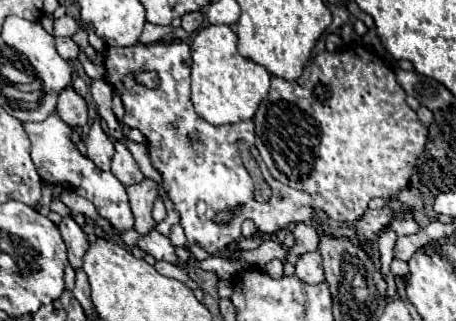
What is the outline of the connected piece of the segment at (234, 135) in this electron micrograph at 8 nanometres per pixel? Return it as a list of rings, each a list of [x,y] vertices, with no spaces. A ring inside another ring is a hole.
[[[171,42],[171,44],[135,44],[129,48],[107,48],[103,52],[103,70],[105,70],[105,78],[107,84],[121,96],[123,106],[125,106],[125,116],[121,120],[121,124],[125,128],[137,128],[143,132],[143,136],[147,138],[147,150],[149,150],[149,158],[153,168],[161,174],[163,178],[163,186],[165,192],[169,194],[169,198],[173,200],[173,204],[177,206],[179,214],[181,214],[181,226],[185,230],[185,236],[191,244],[199,244],[201,248],[205,248],[209,254],[217,254],[219,248],[233,244],[239,240],[241,234],[241,224],[243,220],[253,220],[257,226],[259,234],[275,234],[281,228],[289,228],[291,224],[299,224],[299,222],[313,222],[315,210],[313,210],[313,200],[311,196],[307,196],[305,192],[299,192],[295,188],[289,188],[281,182],[277,182],[269,172],[267,166],[263,164],[261,156],[255,150],[255,134],[253,134],[253,120],[243,120],[237,124],[227,124],[227,126],[213,126],[209,122],[205,122],[197,112],[195,106],[191,104],[189,98],[189,72],[191,72],[191,48],[187,42]],[[141,70],[151,70],[159,76],[159,86],[157,88],[147,88],[141,82],[137,82],[137,74]],[[245,140],[253,158],[257,160],[265,182],[271,186],[273,196],[267,202],[257,202],[253,198],[253,180],[247,172],[247,168],[243,166],[241,160],[241,152],[237,142]],[[239,206],[239,212],[225,224],[215,222],[213,218],[219,212],[225,210],[235,210]]]

